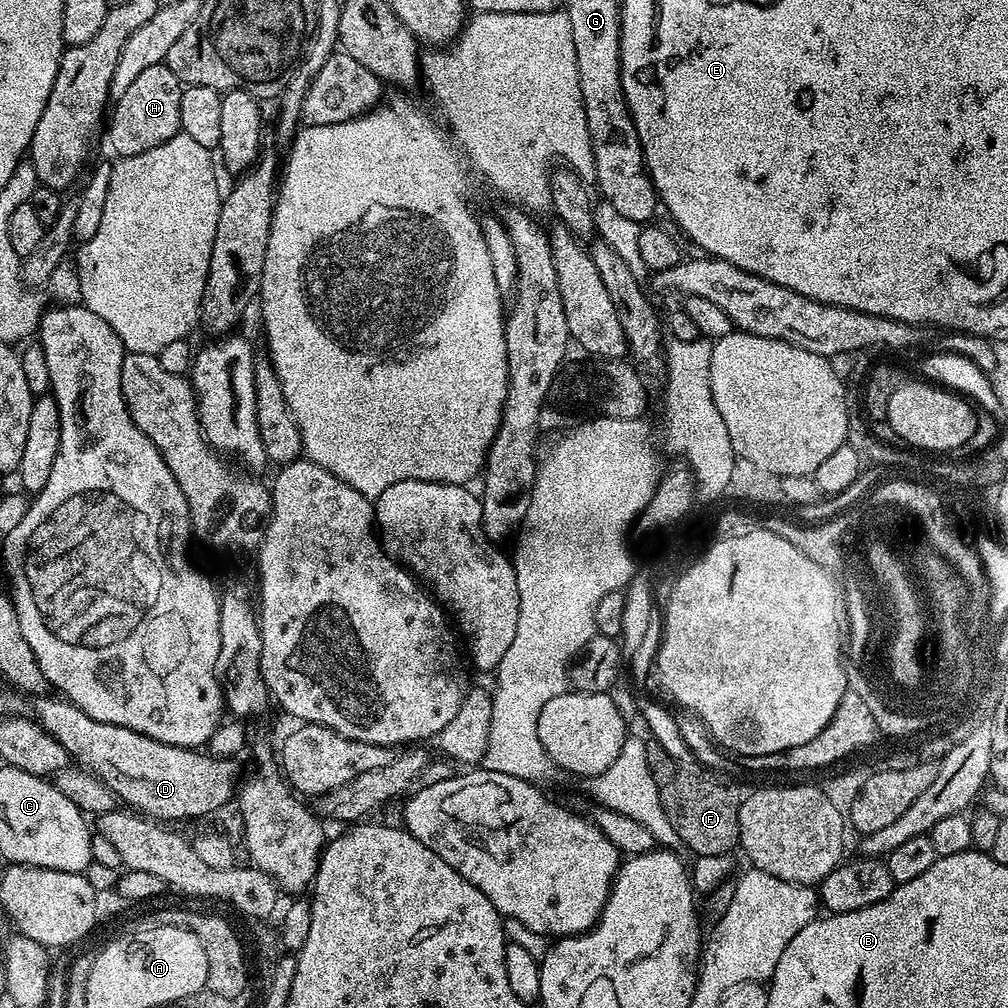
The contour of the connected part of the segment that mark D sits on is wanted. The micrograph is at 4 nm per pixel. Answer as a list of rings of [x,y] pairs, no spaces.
[[[45,694],[35,703],[35,720],[62,742],[69,757],[79,767],[93,772],[121,805],[129,804],[132,807],[129,809],[153,821],[172,822],[168,820],[216,812],[237,791],[241,776],[235,759],[210,756],[195,748],[170,746],[126,726],[92,720],[79,706],[56,694]]]

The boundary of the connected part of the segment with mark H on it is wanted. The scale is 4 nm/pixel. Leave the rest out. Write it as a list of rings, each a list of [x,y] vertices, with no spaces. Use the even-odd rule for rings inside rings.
[[[167,63],[149,66],[143,74],[138,74],[126,94],[111,105],[106,120],[108,144],[112,147],[113,157],[146,154],[146,150],[154,150],[154,146],[162,146],[162,142],[181,135],[178,110],[182,107],[183,93],[179,78],[168,69]]]

